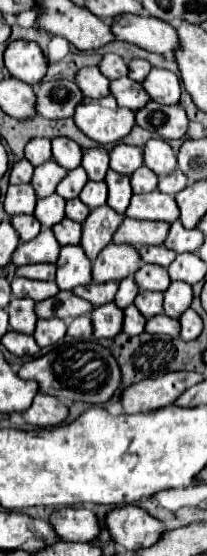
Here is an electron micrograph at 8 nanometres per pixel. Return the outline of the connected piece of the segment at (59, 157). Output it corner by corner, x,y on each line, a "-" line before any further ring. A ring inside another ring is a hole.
57,136
51,140
51,146
53,146
53,160
59,162
63,168
71,170
71,168
77,168
81,164
81,156
83,156
83,150
77,142
73,142
71,138
65,138
65,136

